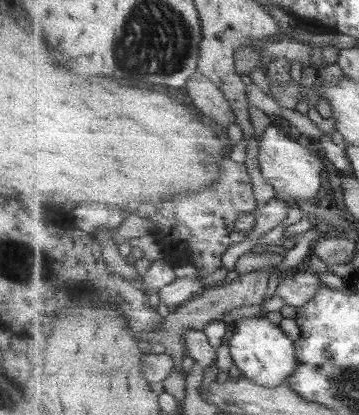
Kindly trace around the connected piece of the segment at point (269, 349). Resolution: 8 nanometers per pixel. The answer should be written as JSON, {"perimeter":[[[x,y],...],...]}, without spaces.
{"perimeter":[[[266,317],[236,320],[228,347],[233,362],[239,366],[243,375],[260,386],[282,386],[297,369],[295,340],[290,340],[279,325]]]}

